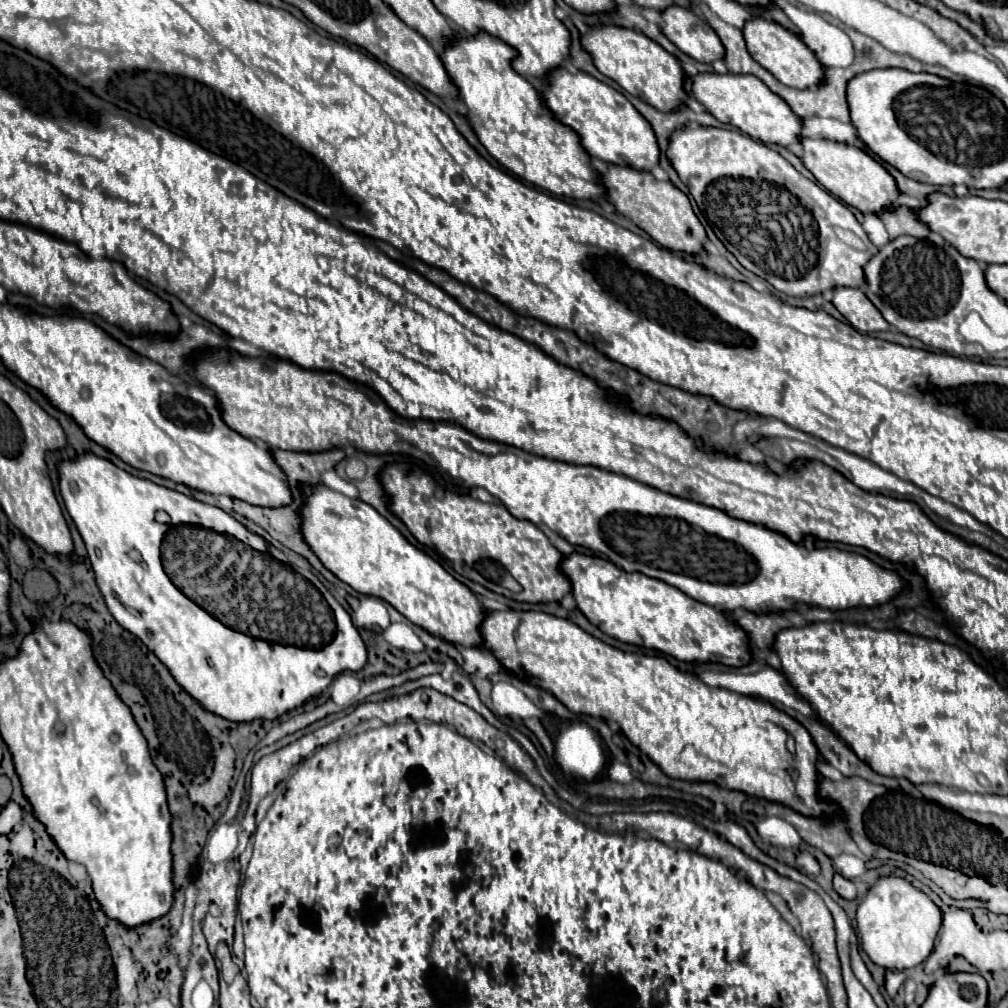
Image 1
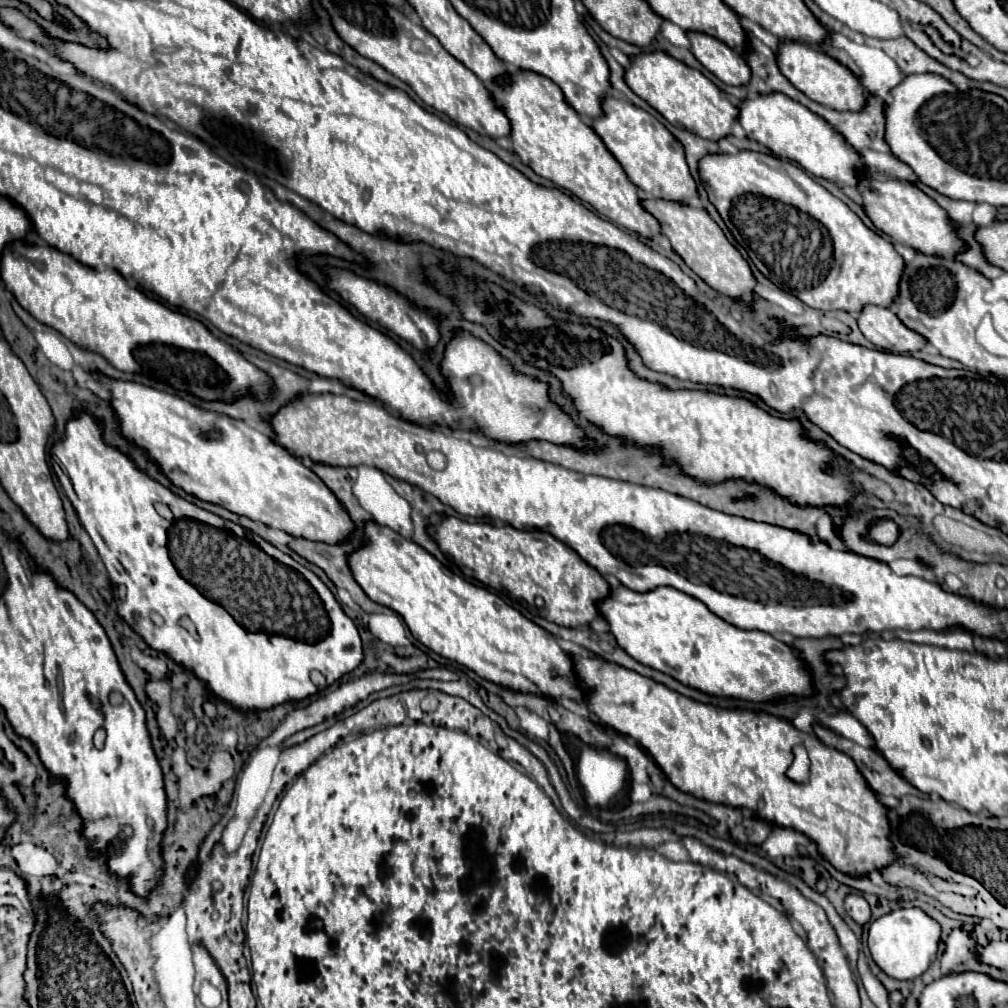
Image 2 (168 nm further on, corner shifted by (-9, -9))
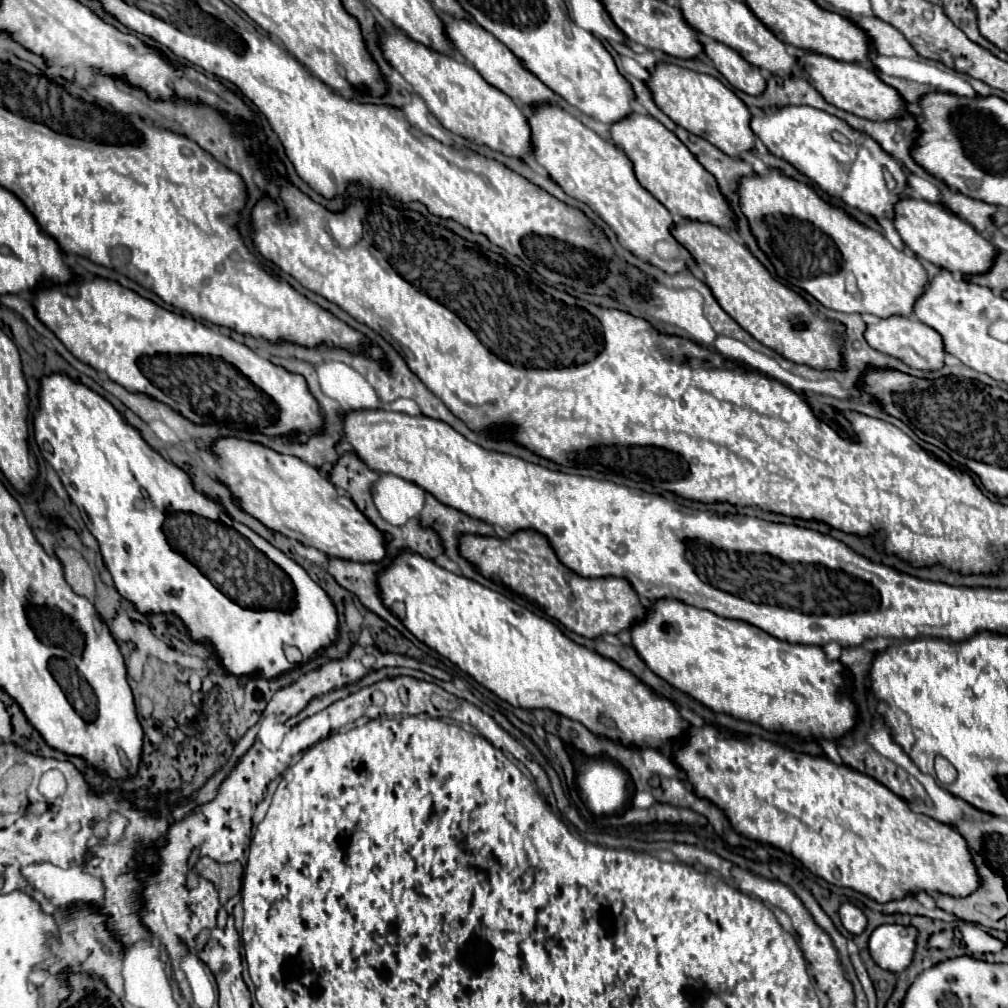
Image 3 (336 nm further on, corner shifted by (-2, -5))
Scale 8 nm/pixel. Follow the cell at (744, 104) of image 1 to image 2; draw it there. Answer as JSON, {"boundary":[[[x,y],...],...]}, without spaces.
{"boundary":[[[767,93],[753,95],[753,99],[743,99],[737,109],[737,121],[745,129],[747,137],[765,145],[773,155],[789,159],[805,171],[817,177],[825,177],[837,185],[857,187],[855,171],[863,169],[859,153],[851,145],[847,145],[847,141],[825,119],[817,117],[801,103],[789,99],[783,93]]]}

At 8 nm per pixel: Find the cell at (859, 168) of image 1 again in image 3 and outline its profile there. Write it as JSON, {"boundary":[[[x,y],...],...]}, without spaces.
{"boundary":[[[904,197],[896,205],[894,227],[898,229],[902,241],[908,249],[912,249],[918,257],[934,263],[940,269],[962,275],[984,275],[992,269],[998,249],[988,241],[986,235],[978,233],[970,223],[962,221],[952,211],[932,205],[928,201],[918,201],[912,197]]]}

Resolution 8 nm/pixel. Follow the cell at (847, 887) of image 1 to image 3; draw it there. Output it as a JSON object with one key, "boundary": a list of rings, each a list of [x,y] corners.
{"boundary":[[[844,903],[840,907],[840,921],[846,927],[846,931],[852,935],[860,935],[866,929],[864,913],[858,907],[854,907],[852,903]]]}

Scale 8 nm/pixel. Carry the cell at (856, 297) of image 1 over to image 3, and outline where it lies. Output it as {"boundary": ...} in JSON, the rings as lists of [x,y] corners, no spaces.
{"boundary":[[[914,315],[912,317],[888,317],[888,319],[882,319],[880,323],[872,323],[868,325],[864,337],[872,349],[904,361],[912,369],[940,371],[944,367],[946,351],[944,351],[942,335],[934,331],[932,327],[924,325],[922,321],[918,321]]]}

